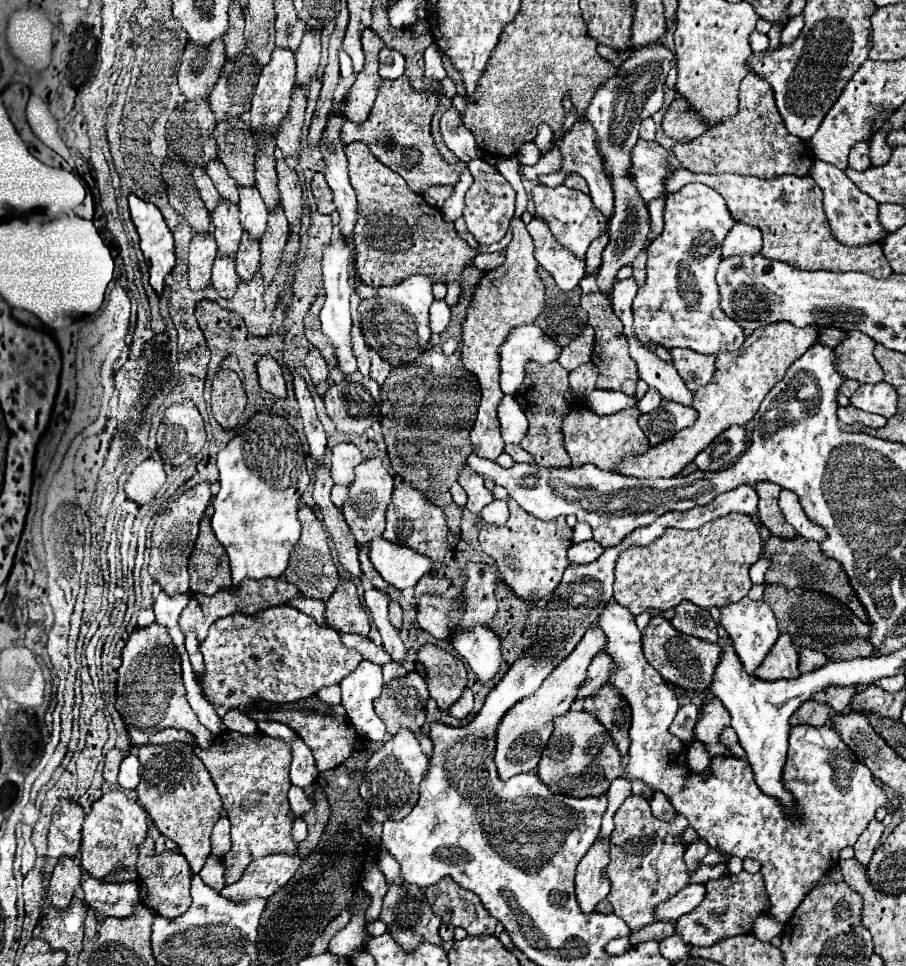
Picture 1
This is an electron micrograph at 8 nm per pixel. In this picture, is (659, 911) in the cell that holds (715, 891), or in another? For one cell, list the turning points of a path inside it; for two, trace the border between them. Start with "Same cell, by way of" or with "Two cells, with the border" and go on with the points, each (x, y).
Two cells, with the border (674, 924), (684, 914), (689, 914), (702, 902), (706, 893), (704, 884)

